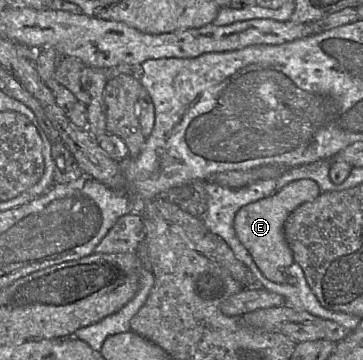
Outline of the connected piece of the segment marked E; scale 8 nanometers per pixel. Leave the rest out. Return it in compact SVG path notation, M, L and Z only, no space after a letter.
M300 179L287 184L267 198L243 206L236 213L233 223L236 235L268 280L277 284L288 282L286 272L294 263L294 256L284 235L284 223L297 207L313 201L320 193L319 186L314 180Z

